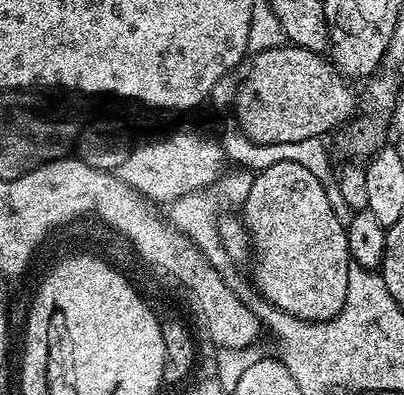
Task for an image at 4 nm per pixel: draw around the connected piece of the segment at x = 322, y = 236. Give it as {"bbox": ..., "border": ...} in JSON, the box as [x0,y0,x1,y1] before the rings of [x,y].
{"bbox":[241,162,353,321],"border":[[[281,162],[256,172],[248,198],[241,206],[241,220],[253,250],[253,261],[255,257],[253,285],[264,301],[306,321],[324,321],[338,315],[345,307],[345,295],[349,295],[349,267],[353,262],[347,231],[333,215],[326,187],[312,171],[296,162]]]}

